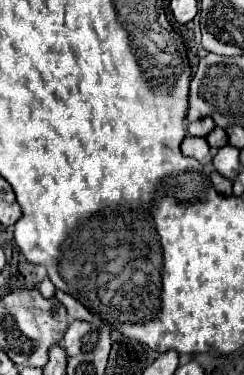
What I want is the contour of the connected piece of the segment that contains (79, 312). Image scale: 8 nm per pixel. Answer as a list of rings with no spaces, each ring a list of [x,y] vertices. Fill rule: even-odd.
[[[56,292],[56,298],[66,306],[66,310],[68,310],[68,316],[72,318],[72,320],[86,320],[86,322],[92,322],[92,314],[76,300],[76,298],[72,298],[70,294],[64,294],[64,292]]]

